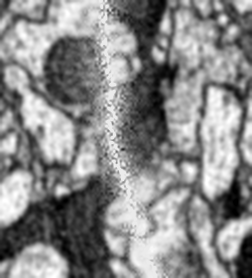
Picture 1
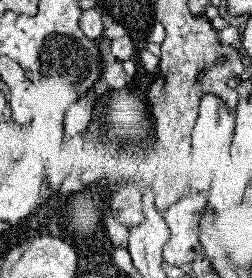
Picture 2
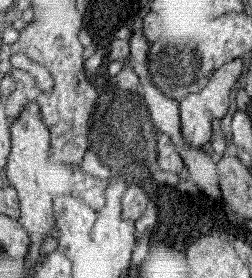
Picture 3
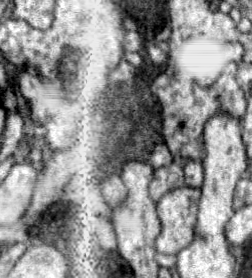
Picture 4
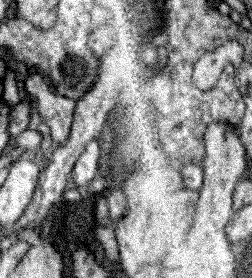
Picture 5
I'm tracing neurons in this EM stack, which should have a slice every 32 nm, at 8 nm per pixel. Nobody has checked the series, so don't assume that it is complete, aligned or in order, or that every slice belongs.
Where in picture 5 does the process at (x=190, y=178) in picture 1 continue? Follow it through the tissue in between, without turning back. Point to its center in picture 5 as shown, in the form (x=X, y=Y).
(x=193, y=174)

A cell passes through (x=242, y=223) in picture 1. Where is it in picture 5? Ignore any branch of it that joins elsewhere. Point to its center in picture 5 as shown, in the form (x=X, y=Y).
(x=249, y=218)

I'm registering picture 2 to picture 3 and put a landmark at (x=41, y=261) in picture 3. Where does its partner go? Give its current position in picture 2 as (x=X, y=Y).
(x=219, y=262)

